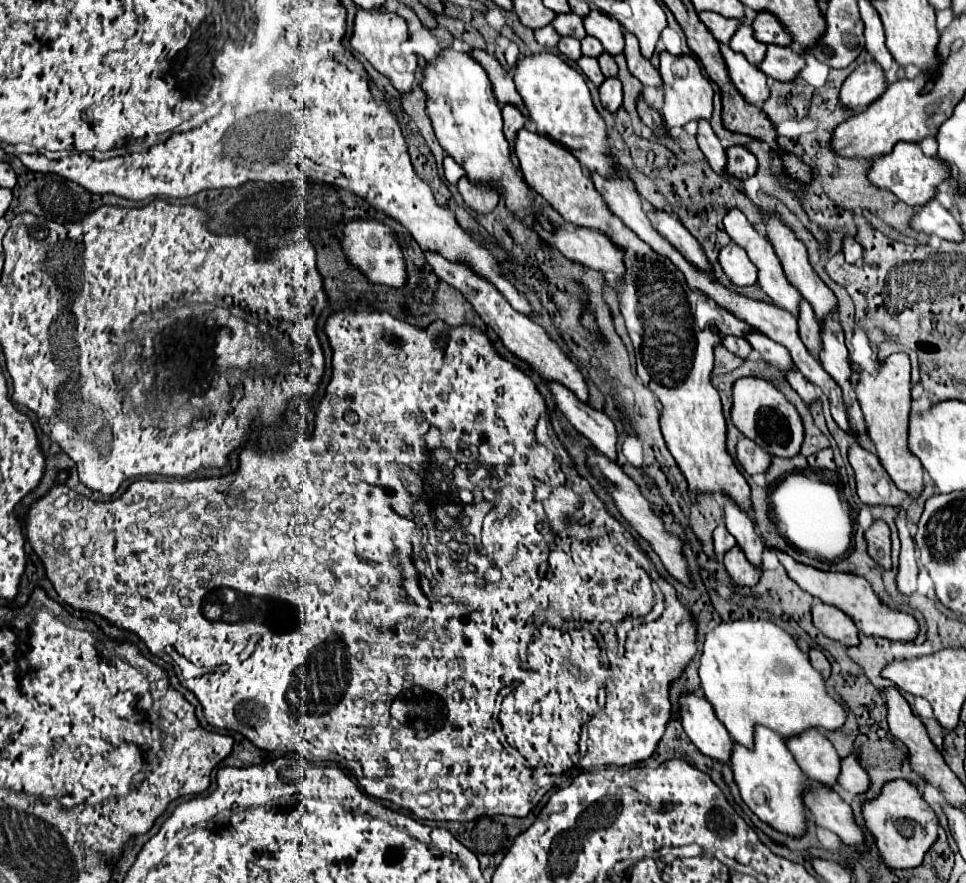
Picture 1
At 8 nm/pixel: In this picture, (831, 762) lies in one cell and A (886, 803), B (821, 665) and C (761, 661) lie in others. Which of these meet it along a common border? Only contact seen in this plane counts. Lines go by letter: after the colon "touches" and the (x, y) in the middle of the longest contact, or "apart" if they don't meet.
A: apart
B: apart
C: touches (802, 731)

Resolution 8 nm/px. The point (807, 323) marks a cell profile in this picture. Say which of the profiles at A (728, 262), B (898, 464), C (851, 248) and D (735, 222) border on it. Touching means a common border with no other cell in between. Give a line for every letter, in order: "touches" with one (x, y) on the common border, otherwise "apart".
A: apart
B: apart
C: apart
D: touches (799, 308)

